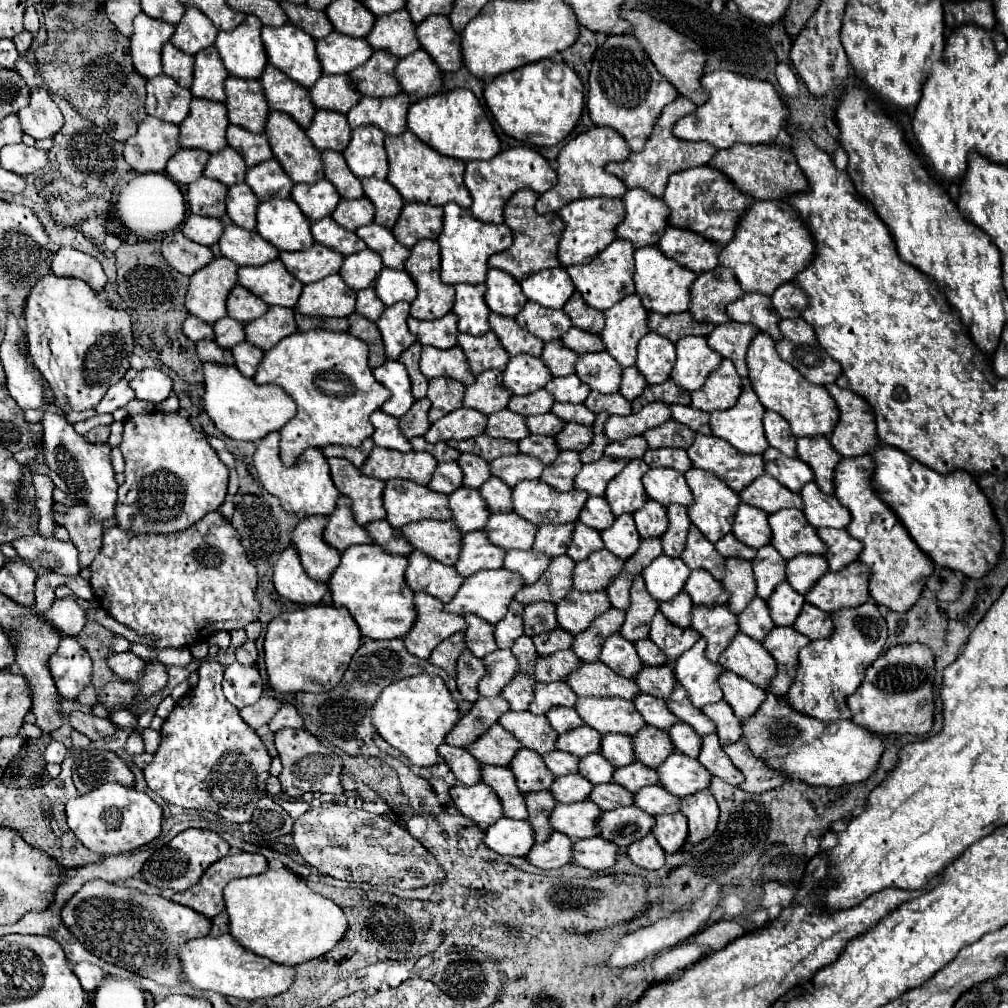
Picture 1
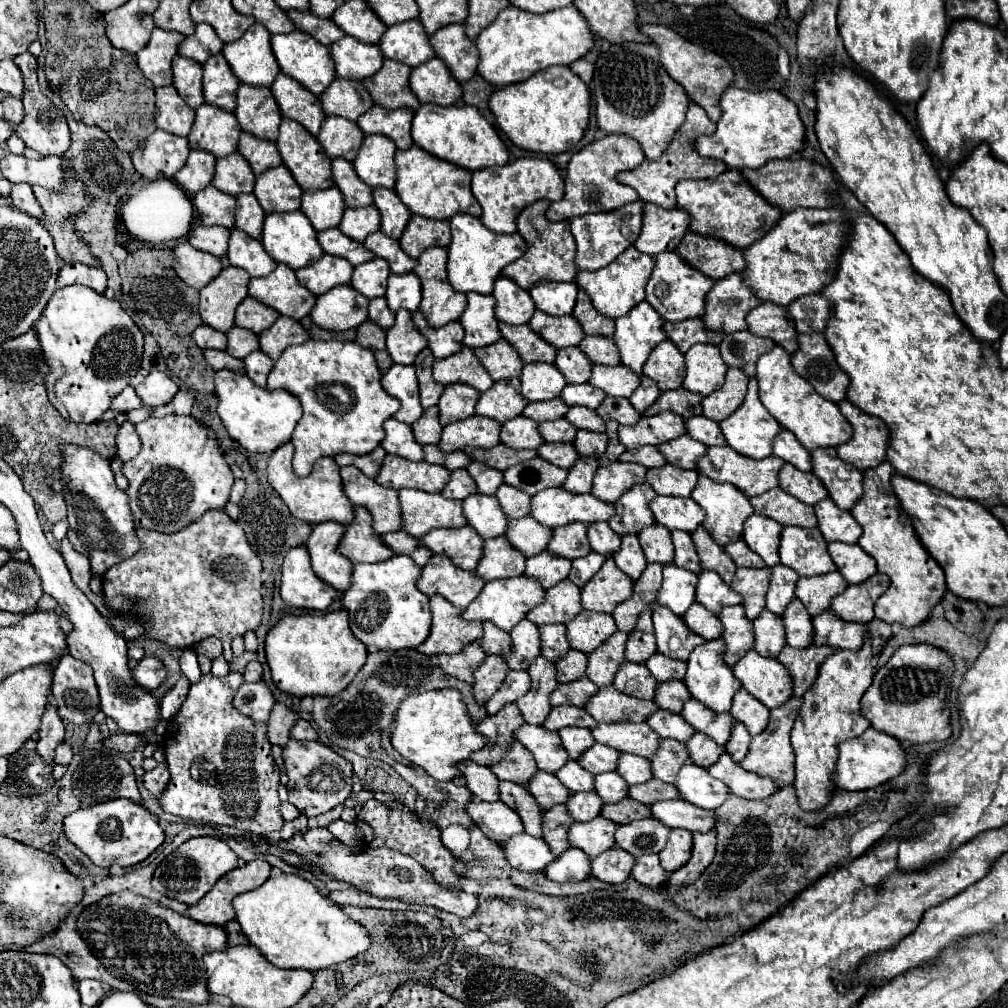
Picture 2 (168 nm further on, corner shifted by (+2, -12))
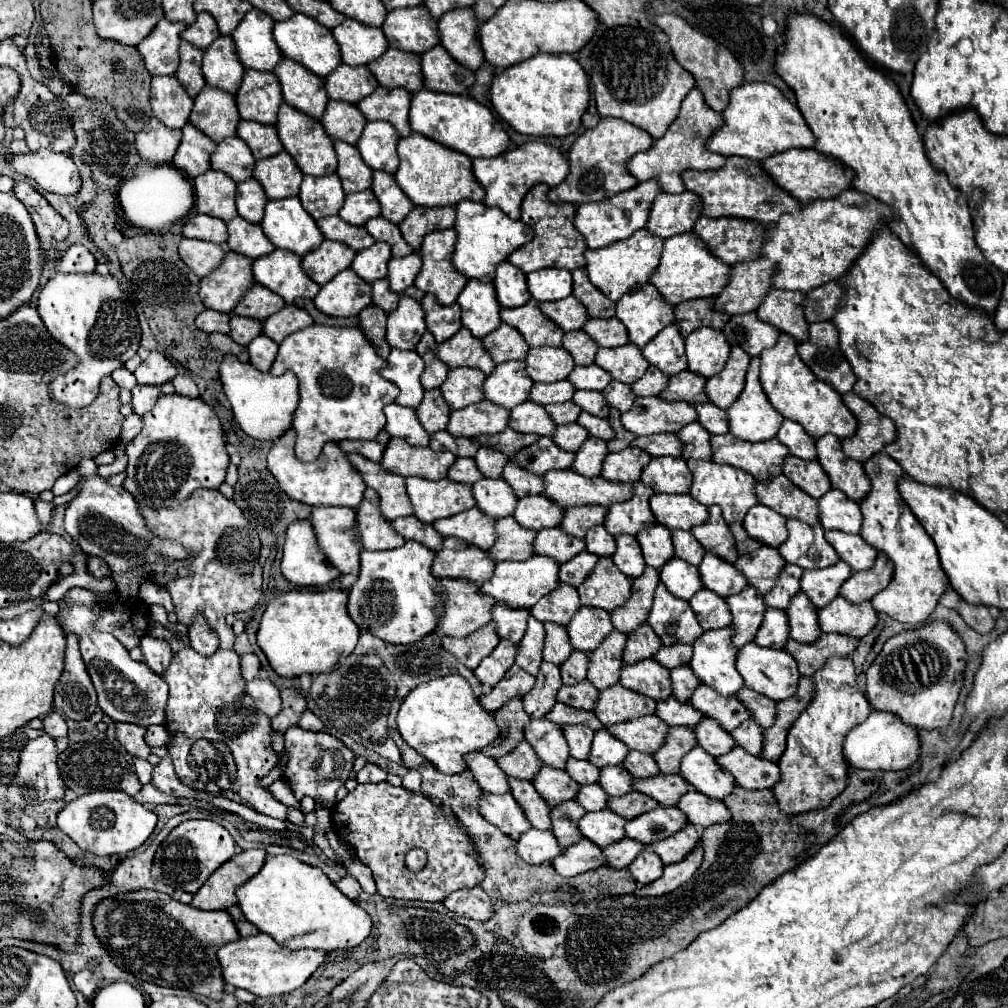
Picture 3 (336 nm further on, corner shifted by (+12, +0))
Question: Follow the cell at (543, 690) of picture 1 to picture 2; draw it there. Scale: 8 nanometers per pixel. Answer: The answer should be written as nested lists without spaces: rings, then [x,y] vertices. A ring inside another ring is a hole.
[[[562,704],[562,706],[554,706],[546,718],[546,722],[542,724],[546,730],[558,730],[564,726],[582,726],[582,728],[592,728],[596,726],[596,720],[578,706],[570,706],[570,704]]]

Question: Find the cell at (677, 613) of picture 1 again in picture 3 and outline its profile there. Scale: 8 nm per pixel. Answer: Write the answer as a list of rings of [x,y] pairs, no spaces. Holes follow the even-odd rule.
[[[700,590],[690,600],[692,610],[698,616],[698,622],[704,630],[726,628],[732,624],[732,614],[728,612],[728,604],[724,604],[722,596],[712,594],[710,590]]]

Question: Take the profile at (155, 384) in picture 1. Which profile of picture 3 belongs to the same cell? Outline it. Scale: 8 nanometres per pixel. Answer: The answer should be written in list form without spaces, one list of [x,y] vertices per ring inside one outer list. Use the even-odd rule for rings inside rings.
[[[158,350],[150,352],[150,356],[134,372],[138,384],[154,384],[154,386],[170,382],[176,374],[178,374],[176,366]]]

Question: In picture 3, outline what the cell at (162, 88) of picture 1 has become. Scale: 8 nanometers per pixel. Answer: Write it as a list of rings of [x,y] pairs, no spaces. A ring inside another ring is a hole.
[[[154,76],[150,92],[152,114],[168,128],[182,128],[188,122],[194,100],[176,76]]]

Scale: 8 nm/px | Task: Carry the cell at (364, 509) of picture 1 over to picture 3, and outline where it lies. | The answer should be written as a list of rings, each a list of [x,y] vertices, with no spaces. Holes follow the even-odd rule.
[[[348,454],[350,462],[362,474],[364,482],[380,494],[382,514],[386,520],[396,520],[410,516],[414,512],[408,492],[406,492],[406,478],[386,472],[378,462],[372,462],[360,454]]]

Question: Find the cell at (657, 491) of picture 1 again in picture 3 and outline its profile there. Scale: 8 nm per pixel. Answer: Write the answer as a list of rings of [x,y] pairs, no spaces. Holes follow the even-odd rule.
[[[654,494],[650,506],[658,524],[664,524],[668,530],[692,530],[694,526],[708,520],[708,508],[694,500],[690,494]]]

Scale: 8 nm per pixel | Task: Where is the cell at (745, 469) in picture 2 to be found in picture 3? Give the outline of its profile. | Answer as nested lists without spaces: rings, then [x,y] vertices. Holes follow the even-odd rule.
[[[732,434],[712,436],[712,460],[750,472],[758,482],[768,480],[774,474],[772,468],[778,468],[776,474],[782,474],[782,466],[788,454],[788,448],[776,438],[746,442]]]

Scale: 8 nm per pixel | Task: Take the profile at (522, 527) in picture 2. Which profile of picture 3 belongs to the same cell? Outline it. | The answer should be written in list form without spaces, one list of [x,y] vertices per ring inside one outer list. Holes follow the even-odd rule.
[[[542,494],[520,498],[514,512],[514,518],[518,520],[518,524],[532,530],[558,526],[560,516],[564,516],[564,510],[556,508],[556,504],[552,504],[552,500],[548,500]]]

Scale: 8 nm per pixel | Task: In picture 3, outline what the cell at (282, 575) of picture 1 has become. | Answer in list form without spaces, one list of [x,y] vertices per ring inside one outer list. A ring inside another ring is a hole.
[[[298,520],[288,526],[282,574],[298,586],[324,586],[340,576],[340,570],[332,568],[324,552],[320,552],[310,520]]]

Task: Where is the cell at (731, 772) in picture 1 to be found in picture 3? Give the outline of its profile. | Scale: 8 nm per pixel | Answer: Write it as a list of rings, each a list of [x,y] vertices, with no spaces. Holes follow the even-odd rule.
[[[740,746],[720,756],[718,764],[732,772],[736,784],[746,790],[772,788],[780,780],[780,768],[776,762],[752,756],[750,752],[744,752],[744,748]]]

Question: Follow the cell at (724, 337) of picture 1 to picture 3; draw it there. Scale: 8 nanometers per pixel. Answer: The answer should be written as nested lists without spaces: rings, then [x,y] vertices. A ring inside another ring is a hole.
[[[756,312],[732,316],[722,332],[732,346],[744,348],[750,356],[758,356],[764,348],[772,348],[780,336],[780,330],[764,324]]]

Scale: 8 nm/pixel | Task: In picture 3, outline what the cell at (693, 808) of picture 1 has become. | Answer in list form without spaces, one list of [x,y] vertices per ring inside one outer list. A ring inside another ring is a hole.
[[[698,846],[690,856],[686,856],[682,862],[678,864],[670,864],[664,868],[662,878],[646,884],[646,886],[638,886],[638,890],[634,892],[636,896],[664,896],[674,892],[678,886],[682,886],[688,878],[692,878],[692,874],[700,868],[702,862],[702,846]]]

